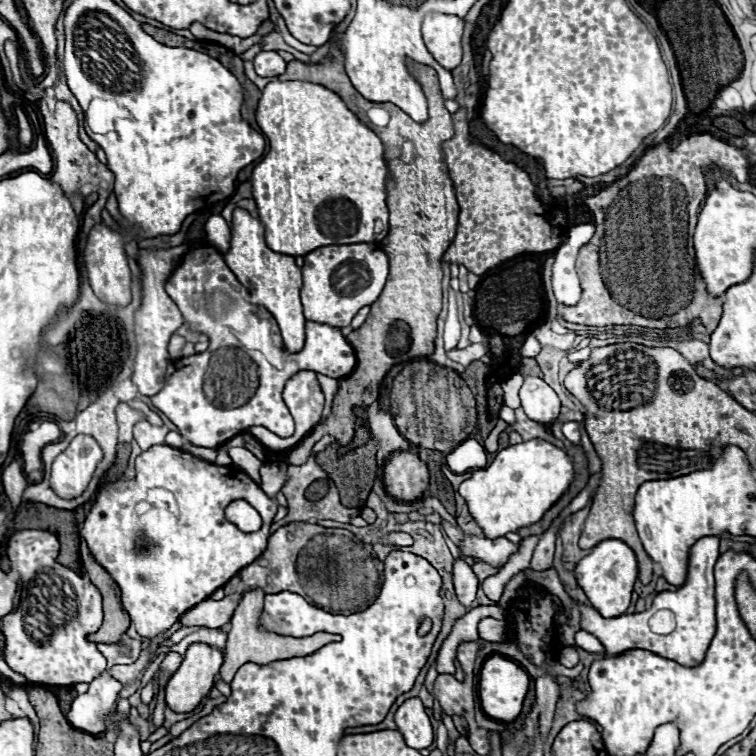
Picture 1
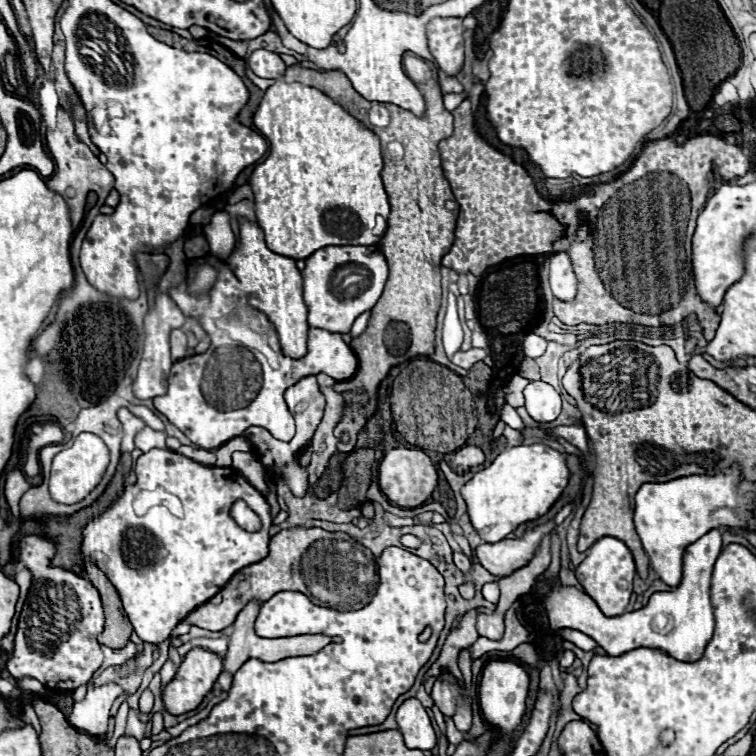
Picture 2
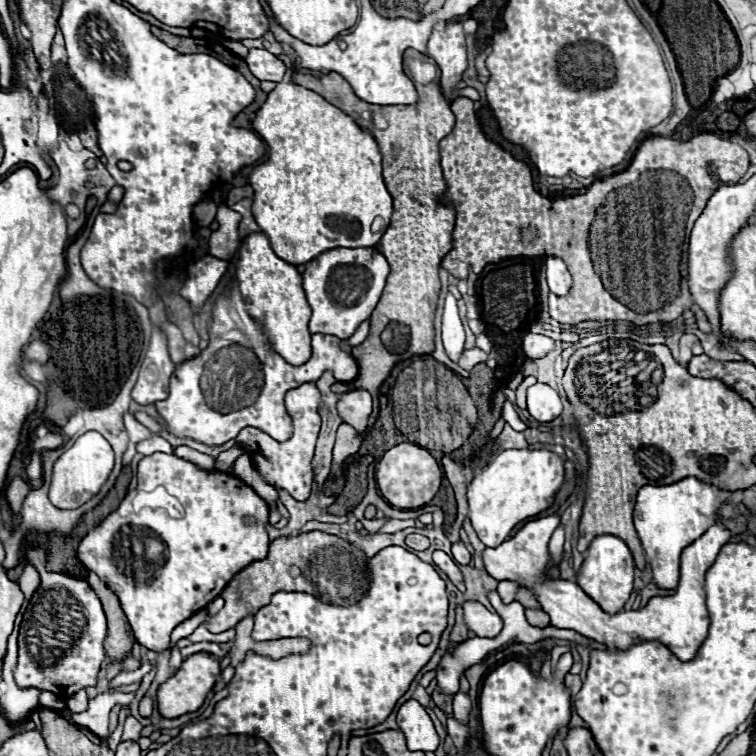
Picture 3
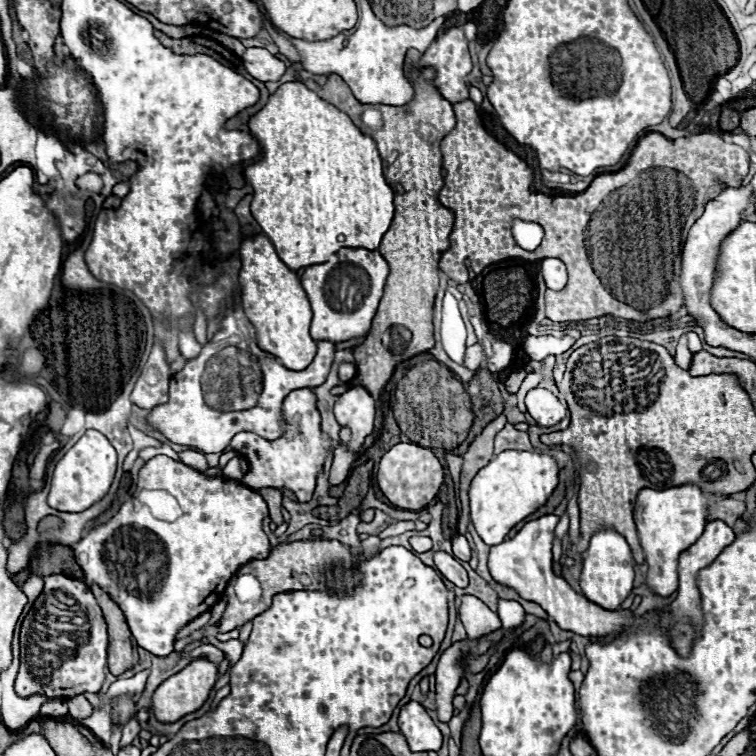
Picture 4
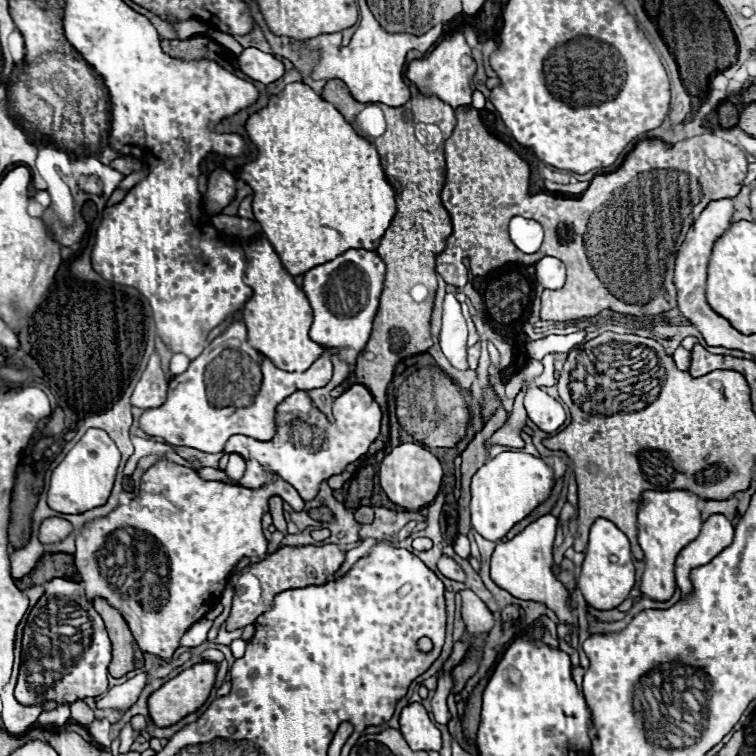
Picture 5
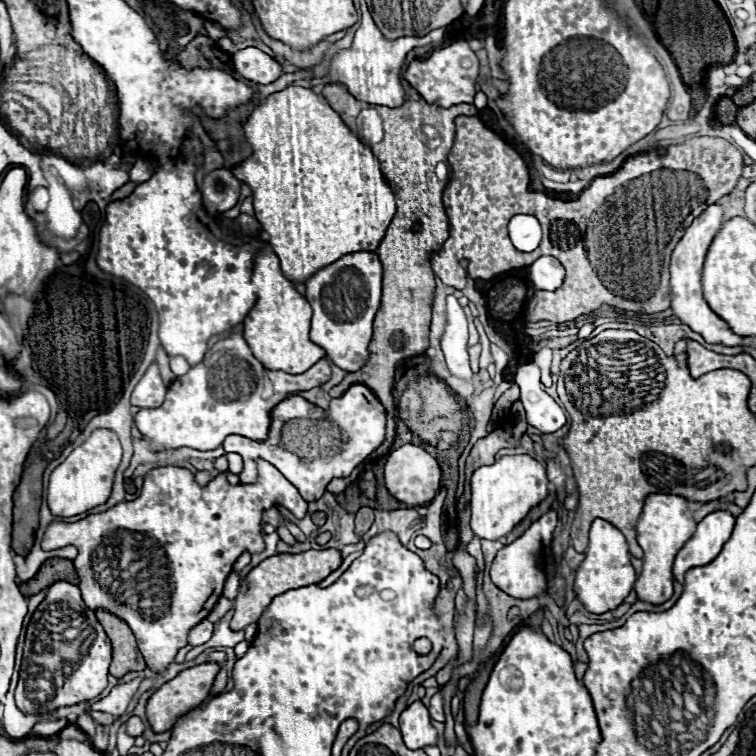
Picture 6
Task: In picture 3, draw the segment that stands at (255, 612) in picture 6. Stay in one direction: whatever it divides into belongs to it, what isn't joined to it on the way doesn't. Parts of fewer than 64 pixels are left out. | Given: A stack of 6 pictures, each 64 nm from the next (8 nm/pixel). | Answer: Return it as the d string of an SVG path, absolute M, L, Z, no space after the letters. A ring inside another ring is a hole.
M318 530L304 532L298 536L282 536L282 538L272 540L270 552L264 560L256 560L256 562L248 564L228 582L228 586L222 592L222 598L226 602L224 608L218 614L210 614L208 610L204 610L206 612L204 626L214 634L224 632L228 628L234 628L238 624L238 618L244 618L246 614L258 612L262 606L266 606L266 602L270 602L272 594L282 592L282 590L313 594L315 588L310 586L310 582L306 582L304 570L306 570L306 562L310 560L314 550L318 550L318 546L346 546L346 550L350 550L348 541L332 534L318 532Z

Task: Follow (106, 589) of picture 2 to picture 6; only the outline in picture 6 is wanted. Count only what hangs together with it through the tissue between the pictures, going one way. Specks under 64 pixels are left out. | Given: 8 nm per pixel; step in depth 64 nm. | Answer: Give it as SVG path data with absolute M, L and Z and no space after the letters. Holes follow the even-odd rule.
M96 610L108 638L112 640L112 664L110 674L122 678L128 672L138 670L138 646L132 630L116 614L108 610Z

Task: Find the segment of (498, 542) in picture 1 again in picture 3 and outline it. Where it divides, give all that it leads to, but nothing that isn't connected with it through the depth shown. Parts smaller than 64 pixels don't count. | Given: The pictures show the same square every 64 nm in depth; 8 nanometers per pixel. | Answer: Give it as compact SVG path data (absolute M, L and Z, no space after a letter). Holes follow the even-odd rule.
M548 516L540 520L528 522L514 538L504 540L496 548L482 550L482 560L486 572L496 580L514 580L530 588L544 608L544 612L550 614L550 624L554 628L564 630L576 630L578 634L592 638L600 644L604 644L608 650L626 650L638 642L644 640L656 640L664 644L678 660L692 660L702 642L708 636L710 628L710 616L706 610L706 592L704 592L704 578L708 568L714 564L720 548L728 542L730 530L722 524L714 524L702 534L696 542L684 548L682 562L680 562L680 584L674 592L674 596L654 596L652 610L650 602L640 610L630 612L618 612L618 614L606 614L590 596L582 592L578 584L564 582L564 580L552 580L546 576L548 568L548 540L552 532L558 528L560 518Z

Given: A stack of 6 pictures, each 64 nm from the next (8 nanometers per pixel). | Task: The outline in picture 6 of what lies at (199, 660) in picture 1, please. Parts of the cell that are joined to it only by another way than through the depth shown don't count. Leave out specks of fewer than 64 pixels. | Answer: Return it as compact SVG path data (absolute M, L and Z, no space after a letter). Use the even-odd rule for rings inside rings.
M198 664L194 668L188 668L184 672L180 672L176 678L172 678L170 682L166 682L164 686L160 686L148 700L148 706L146 706L146 716L148 716L148 722L152 726L154 732L164 732L164 730L170 730L176 720L184 714L188 714L190 710L198 708L210 694L210 688L214 684L214 678L218 674L220 666L218 664Z

